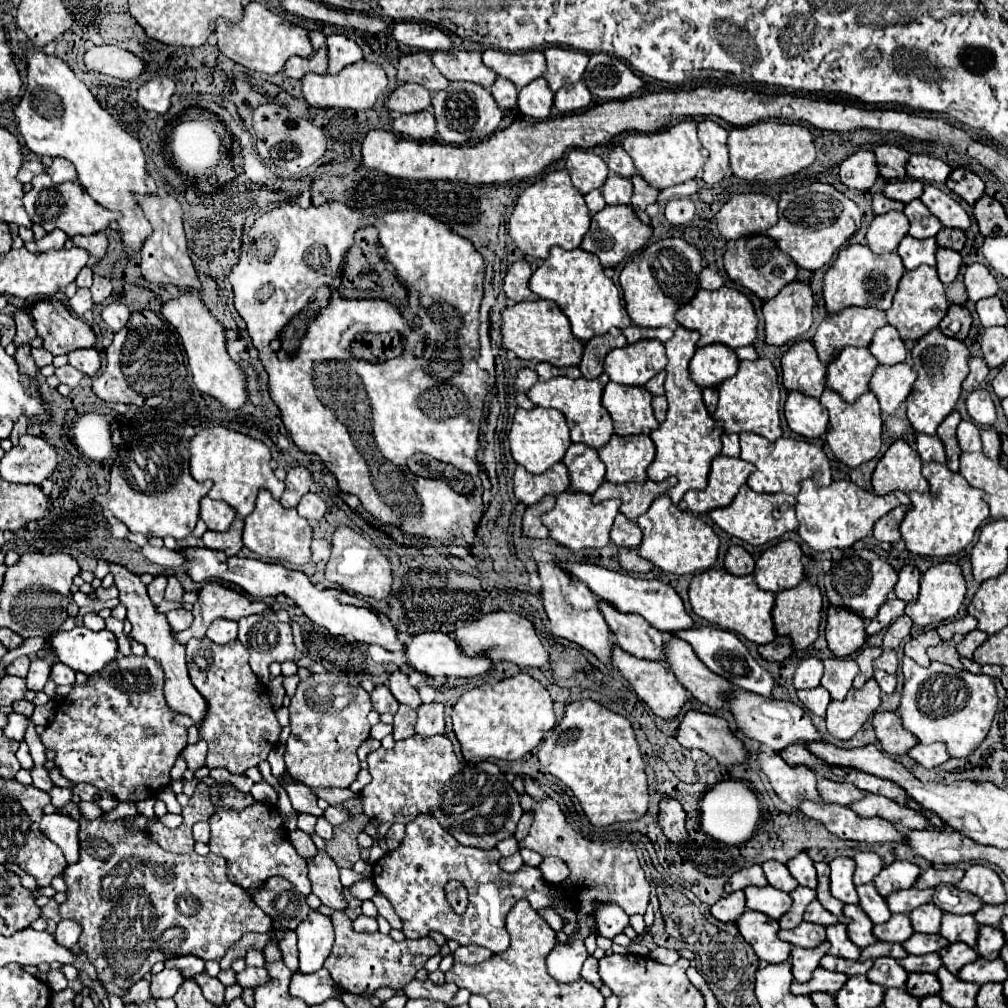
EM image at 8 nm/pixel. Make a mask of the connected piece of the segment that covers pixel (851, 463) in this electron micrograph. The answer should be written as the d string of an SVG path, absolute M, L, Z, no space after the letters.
M826 389L822 393L820 401L830 413L826 443L830 445L832 453L848 467L858 467L860 463L874 459L882 445L882 417L880 417L880 405L878 405L878 399L874 397L874 393L868 391L854 405L850 405L846 401L842 401L842 397L838 397L838 393L834 393L832 389Z

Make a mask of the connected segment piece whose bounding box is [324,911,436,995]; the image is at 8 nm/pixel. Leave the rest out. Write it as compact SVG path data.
M334 913L332 917L336 939L334 947L324 961L324 967L330 971L332 979L342 985L344 991L362 995L362 993L374 993L380 987L390 987L394 991L404 989L424 967L424 963L436 955L436 943L430 937L424 939L404 939L404 941L394 941L390 935L382 935L380 931L376 933L356 933L352 927L352 921L346 917L346 913Z

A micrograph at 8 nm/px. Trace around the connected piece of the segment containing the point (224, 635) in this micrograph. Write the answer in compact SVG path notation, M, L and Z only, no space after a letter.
M218 619L210 625L210 629L206 631L206 637L218 645L224 645L232 639L236 639L238 633L238 625L236 621L226 621L226 619Z

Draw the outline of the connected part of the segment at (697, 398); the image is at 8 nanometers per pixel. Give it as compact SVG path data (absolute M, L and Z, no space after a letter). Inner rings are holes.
M678 325L674 331L674 337L664 343L666 357L668 357L668 365L666 365L668 375L664 383L666 397L668 397L668 415L666 415L666 421L660 423L660 427L650 433L656 445L656 459L648 467L648 477L654 481L664 481L666 477L674 475L678 479L676 487L668 491L672 503L678 503L684 497L684 493L690 489L706 487L710 463L716 455L720 455L720 449L722 449L720 435L724 431L722 427L714 423L714 417L708 413L704 405L702 389L692 381L688 373L690 359L696 351L696 341L698 341L698 333Z

